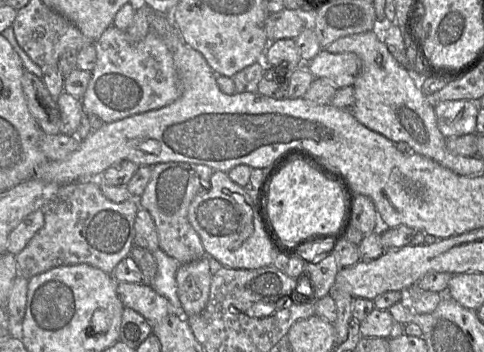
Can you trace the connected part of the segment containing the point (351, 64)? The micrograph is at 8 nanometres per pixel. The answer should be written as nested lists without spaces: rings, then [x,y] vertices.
[[[321,49],[309,63],[305,64],[314,78],[329,79],[338,89],[353,86],[362,62],[355,53],[330,53]]]

